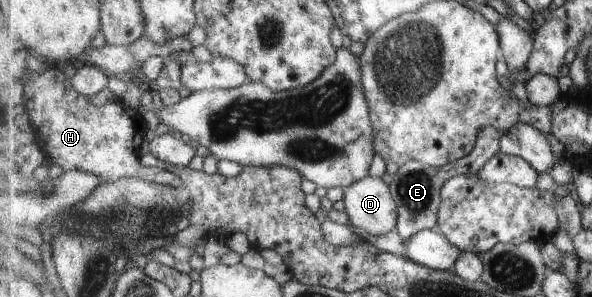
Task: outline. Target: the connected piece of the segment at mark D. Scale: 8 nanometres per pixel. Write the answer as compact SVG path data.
M381 177L364 178L343 191L352 226L374 236L397 230L398 206Z

